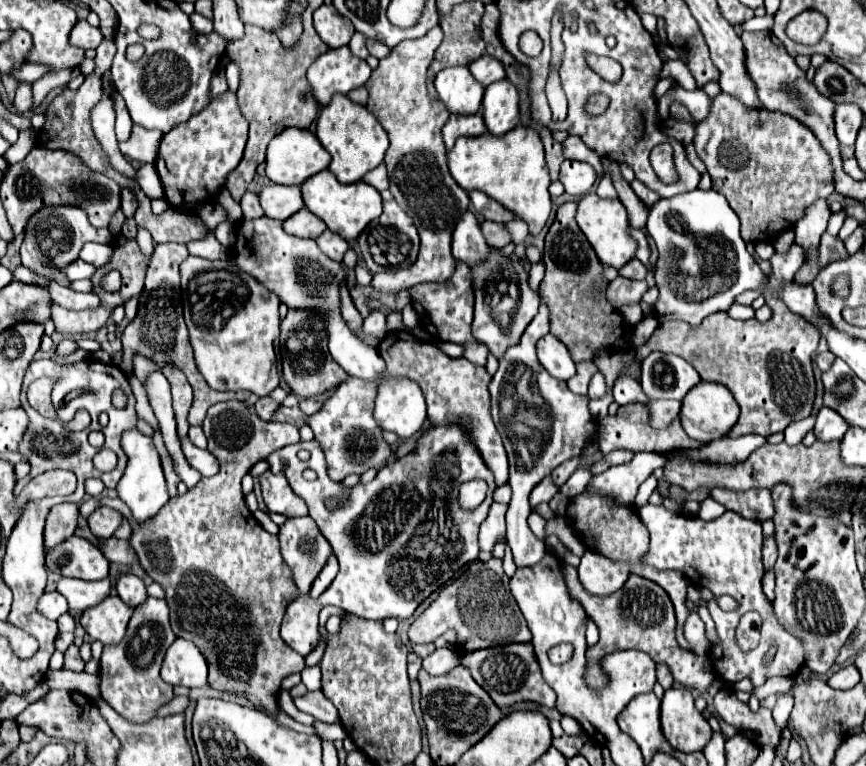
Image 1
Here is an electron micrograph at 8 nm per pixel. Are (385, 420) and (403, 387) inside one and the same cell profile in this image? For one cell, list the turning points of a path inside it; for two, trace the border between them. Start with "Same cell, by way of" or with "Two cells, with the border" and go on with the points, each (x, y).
Same cell, by way of (393, 404)

